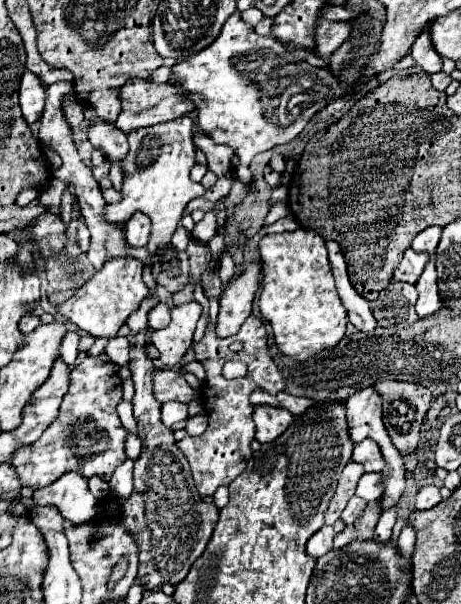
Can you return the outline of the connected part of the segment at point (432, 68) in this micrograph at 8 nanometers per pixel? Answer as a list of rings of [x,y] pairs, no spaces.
[[[423,31],[423,33],[417,37],[417,41],[413,43],[411,55],[413,55],[415,63],[417,63],[419,67],[423,67],[423,69],[425,69],[429,75],[433,75],[433,73],[439,73],[439,71],[443,69],[441,55],[435,51],[429,31]]]

